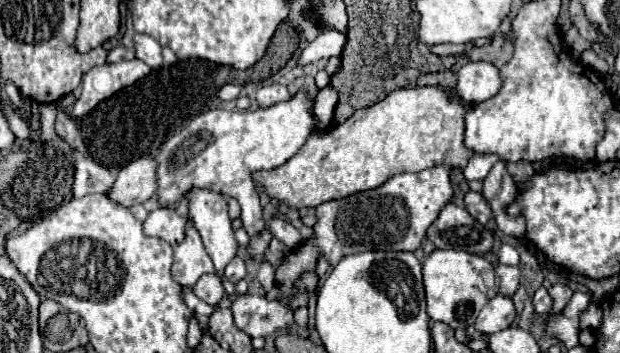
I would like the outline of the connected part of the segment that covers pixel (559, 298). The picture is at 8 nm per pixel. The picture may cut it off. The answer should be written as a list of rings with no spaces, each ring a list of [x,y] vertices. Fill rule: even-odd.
[[[556,283],[556,285],[552,285],[550,287],[550,295],[552,295],[552,299],[554,299],[554,313],[560,313],[564,307],[566,307],[566,303],[570,301],[570,297],[574,295],[574,291],[568,287],[568,285],[562,285],[562,283]]]

